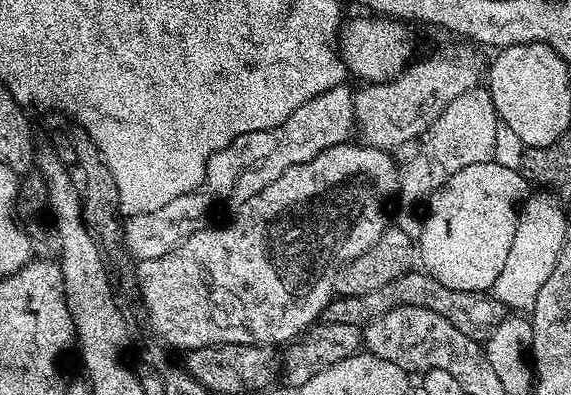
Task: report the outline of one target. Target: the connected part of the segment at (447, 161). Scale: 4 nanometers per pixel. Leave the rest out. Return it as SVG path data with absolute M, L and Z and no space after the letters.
M485 86L466 91L455 98L434 120L427 132L432 161L446 175L463 170L478 162L494 159L496 152L496 134L500 118L496 114L490 89Z

